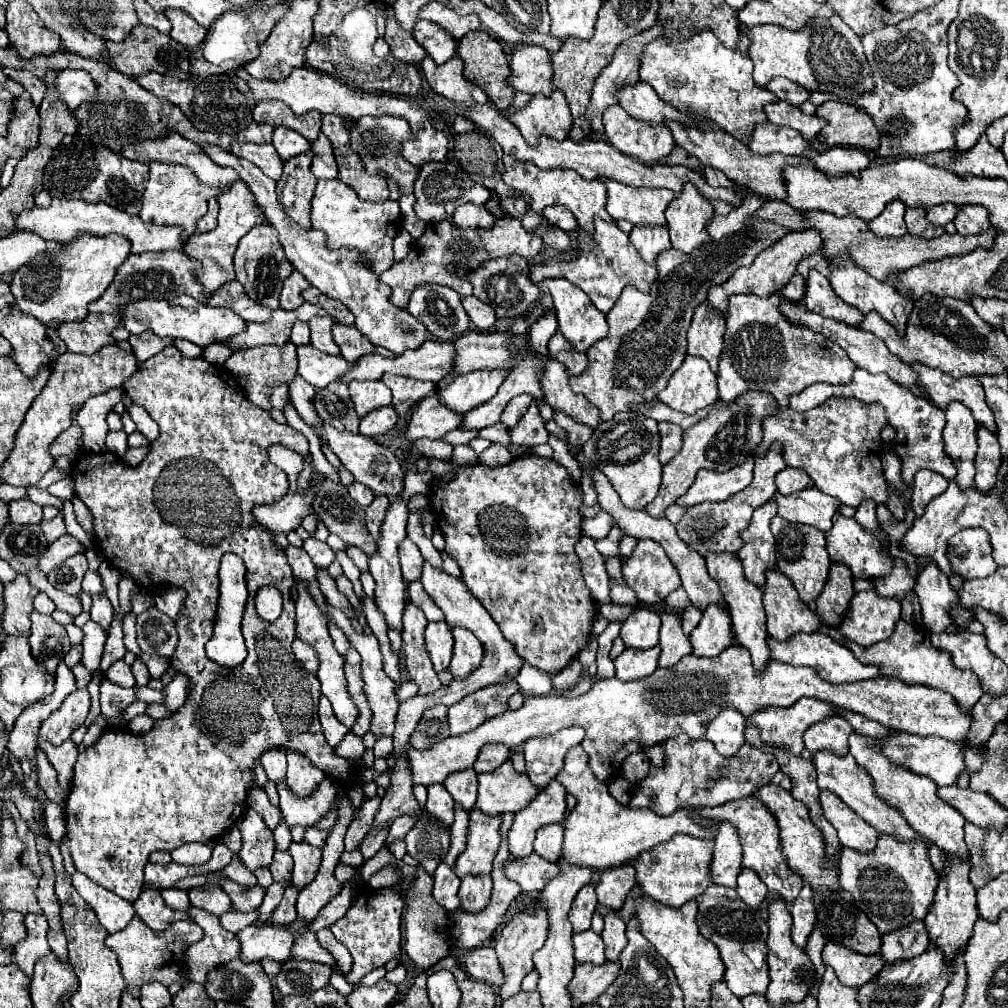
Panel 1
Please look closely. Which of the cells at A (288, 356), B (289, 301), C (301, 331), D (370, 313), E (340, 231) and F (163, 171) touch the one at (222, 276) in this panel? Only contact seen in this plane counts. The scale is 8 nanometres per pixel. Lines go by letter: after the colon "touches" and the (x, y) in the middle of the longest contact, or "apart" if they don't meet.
A: apart
B: apart
C: apart
D: touches (254, 198)
E: apart
F: touches (225, 192)

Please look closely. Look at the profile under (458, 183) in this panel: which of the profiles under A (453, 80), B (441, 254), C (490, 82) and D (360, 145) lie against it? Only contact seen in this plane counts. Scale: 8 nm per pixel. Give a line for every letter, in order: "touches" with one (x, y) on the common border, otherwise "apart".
A: apart
B: touches (438, 221)
C: apart
D: touches (415, 179)

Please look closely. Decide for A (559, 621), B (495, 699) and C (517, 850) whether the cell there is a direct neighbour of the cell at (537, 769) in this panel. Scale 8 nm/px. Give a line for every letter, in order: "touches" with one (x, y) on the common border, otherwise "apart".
A: apart
B: apart
C: touches (548, 784)

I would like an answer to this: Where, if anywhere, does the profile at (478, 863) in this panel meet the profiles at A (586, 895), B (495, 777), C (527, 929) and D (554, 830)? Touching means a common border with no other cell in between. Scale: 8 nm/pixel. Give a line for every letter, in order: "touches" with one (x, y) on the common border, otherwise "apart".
A: apart
B: touches (485, 813)
C: apart
D: apart

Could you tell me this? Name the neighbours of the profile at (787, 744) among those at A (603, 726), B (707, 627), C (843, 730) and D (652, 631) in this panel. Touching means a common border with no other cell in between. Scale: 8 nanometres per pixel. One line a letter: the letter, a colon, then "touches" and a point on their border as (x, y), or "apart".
A: touches (792, 704)
B: apart
C: touches (811, 725)
D: apart

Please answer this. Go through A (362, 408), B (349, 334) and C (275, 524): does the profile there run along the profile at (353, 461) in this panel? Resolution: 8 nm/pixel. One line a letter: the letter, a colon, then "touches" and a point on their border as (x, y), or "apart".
A: apart
B: apart
C: apart

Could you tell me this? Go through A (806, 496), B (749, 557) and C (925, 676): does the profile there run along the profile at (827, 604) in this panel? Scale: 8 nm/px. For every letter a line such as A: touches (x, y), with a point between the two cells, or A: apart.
A: apart
B: apart
C: touches (829, 625)

